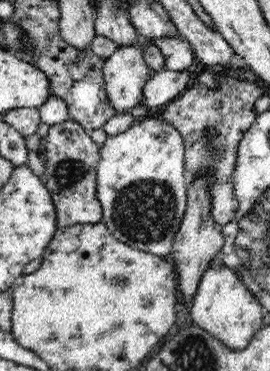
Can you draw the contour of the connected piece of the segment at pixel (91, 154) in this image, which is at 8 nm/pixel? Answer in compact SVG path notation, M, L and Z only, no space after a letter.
M71 119L50 126L48 136L45 137L44 144L44 172L41 176L46 183L48 191L51 193L54 207L57 211L57 226L65 228L76 224L97 224L103 220L104 211L98 199L97 166L101 147L96 144L89 135L88 131Z

